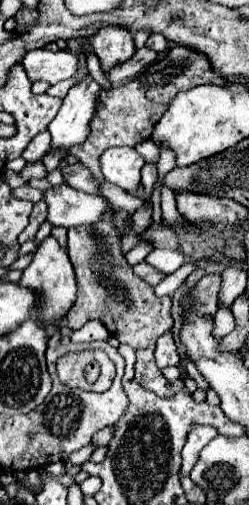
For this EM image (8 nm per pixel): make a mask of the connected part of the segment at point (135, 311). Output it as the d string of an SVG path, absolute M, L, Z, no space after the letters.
M111 207L105 211L103 219L97 225L83 225L69 229L67 251L77 275L77 301L67 313L67 327L81 329L89 319L99 319L105 323L109 333L119 341L127 343L137 353L135 379L145 389L157 393L159 397L169 398L185 387L184 381L178 379L169 382L161 371L155 367L153 351L157 339L173 327L171 319L171 297L155 297L153 287L133 275L131 265L127 263L121 251L121 231L113 221Z

